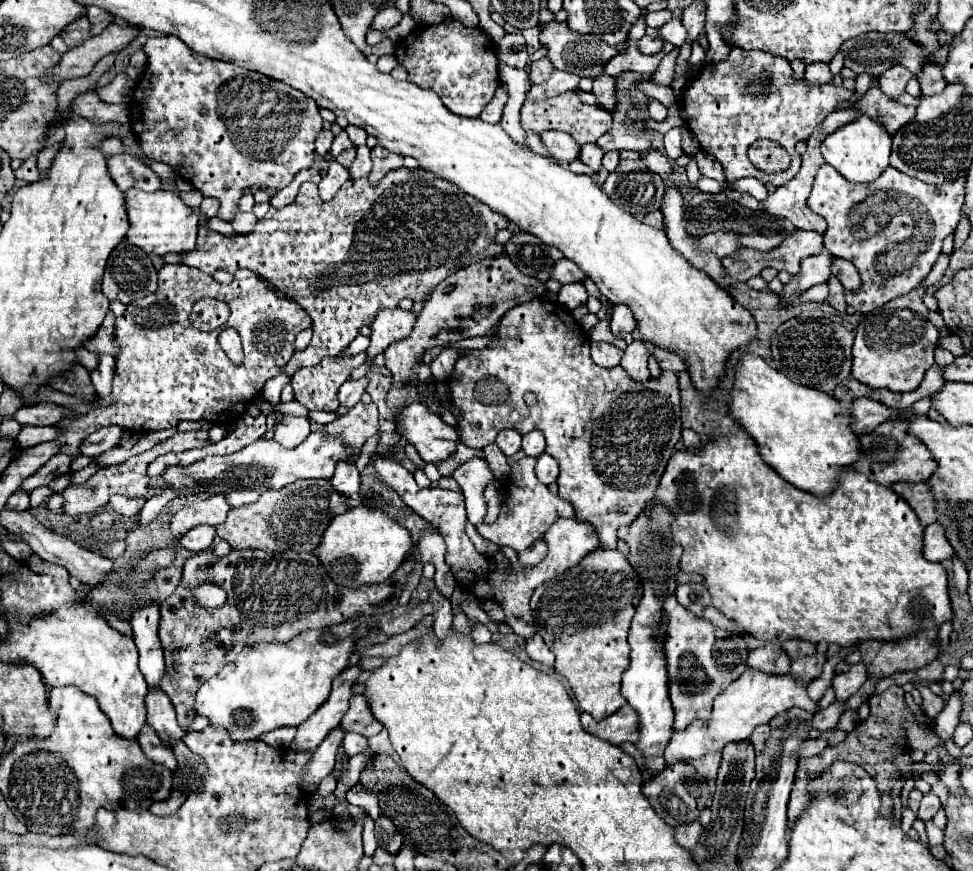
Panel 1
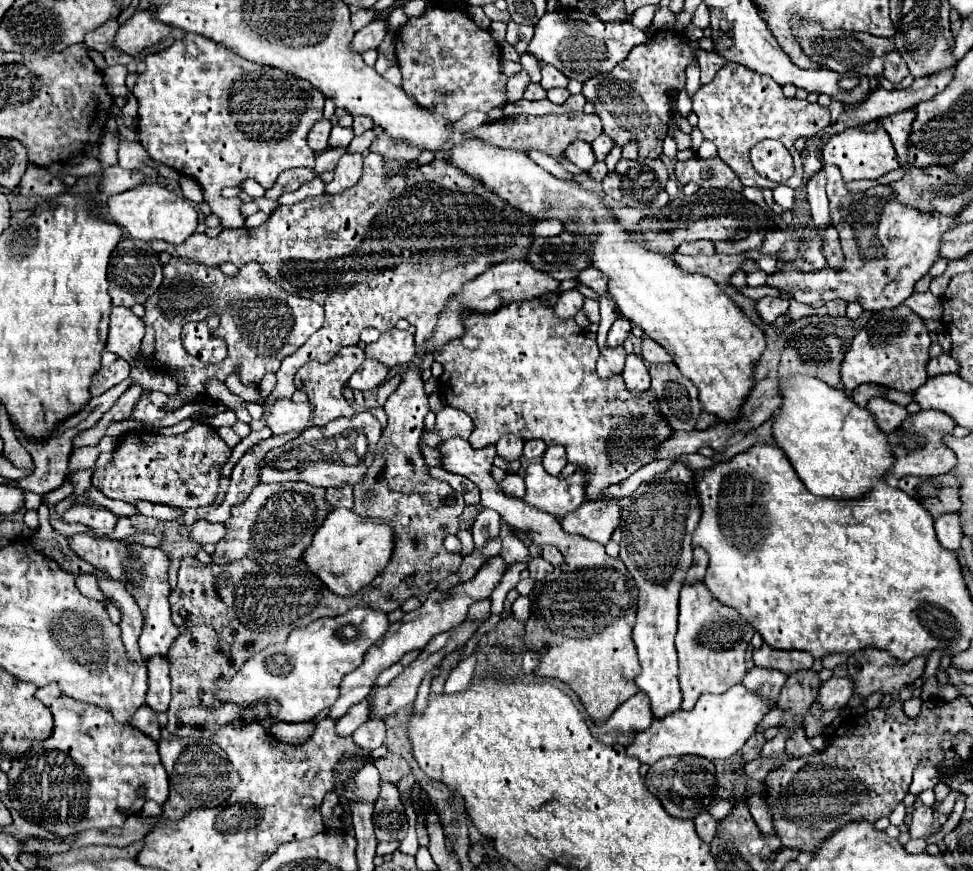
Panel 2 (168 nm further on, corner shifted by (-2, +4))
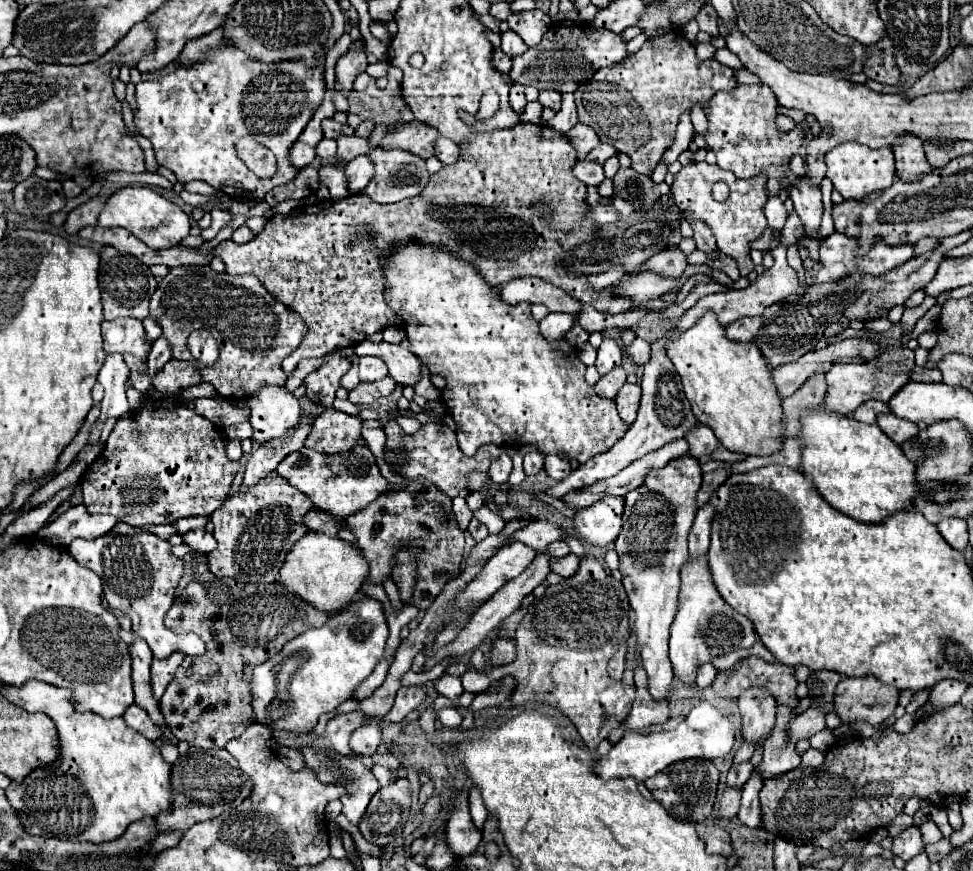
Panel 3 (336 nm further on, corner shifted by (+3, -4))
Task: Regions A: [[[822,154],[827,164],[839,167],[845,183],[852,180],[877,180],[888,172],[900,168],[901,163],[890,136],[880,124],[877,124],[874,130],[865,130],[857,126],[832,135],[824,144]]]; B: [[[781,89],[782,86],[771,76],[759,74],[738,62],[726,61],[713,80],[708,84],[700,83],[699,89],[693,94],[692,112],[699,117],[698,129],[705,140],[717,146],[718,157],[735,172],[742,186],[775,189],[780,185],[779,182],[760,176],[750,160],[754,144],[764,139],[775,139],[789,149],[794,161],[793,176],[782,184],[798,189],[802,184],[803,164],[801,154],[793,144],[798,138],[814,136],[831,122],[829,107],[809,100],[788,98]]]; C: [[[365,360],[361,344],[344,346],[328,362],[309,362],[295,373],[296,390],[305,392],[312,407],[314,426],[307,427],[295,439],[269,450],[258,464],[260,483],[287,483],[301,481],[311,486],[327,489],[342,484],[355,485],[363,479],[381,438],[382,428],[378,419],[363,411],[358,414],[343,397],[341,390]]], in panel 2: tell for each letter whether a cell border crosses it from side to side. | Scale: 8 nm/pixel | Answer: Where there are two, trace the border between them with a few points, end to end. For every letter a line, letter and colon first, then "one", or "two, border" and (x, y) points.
A: one
B: one
C: two, border (355, 414), (339, 416), (323, 425), (314, 425)

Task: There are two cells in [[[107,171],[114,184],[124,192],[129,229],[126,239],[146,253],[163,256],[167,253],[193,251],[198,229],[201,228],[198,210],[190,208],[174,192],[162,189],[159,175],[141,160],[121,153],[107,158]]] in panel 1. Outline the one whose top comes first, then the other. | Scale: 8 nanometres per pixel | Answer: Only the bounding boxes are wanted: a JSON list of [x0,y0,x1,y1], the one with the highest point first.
[[107,153,162,193],[124,188,202,256]]

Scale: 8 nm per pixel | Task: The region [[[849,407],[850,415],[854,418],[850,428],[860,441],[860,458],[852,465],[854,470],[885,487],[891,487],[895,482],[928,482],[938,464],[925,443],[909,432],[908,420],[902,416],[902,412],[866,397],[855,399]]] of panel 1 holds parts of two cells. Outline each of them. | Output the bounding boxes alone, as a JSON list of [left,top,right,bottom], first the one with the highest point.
[[849,397,902,437],[852,416,938,487]]

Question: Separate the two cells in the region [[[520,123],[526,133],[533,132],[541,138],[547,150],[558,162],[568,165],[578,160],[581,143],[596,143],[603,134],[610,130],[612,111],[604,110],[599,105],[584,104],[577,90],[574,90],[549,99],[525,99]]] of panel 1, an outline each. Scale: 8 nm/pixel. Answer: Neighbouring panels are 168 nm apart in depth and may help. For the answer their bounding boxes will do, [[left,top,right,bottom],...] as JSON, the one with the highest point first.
[[520,90,612,144],[541,131,581,165]]

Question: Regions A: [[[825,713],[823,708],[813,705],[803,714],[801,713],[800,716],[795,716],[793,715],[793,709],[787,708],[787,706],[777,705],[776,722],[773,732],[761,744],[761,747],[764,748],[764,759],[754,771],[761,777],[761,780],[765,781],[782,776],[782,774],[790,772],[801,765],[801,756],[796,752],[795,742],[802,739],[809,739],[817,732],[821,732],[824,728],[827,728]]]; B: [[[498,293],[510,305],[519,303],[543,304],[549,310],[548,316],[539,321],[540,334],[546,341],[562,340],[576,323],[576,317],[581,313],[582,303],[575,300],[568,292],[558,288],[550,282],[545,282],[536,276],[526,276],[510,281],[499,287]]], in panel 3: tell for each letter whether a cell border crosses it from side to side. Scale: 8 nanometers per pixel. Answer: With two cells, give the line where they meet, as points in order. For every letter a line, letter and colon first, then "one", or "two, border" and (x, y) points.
A: two, border (795, 716), (785, 726), (785, 734), (794, 743)
B: two, border (550, 313), (562, 311), (571, 314), (575, 318)

